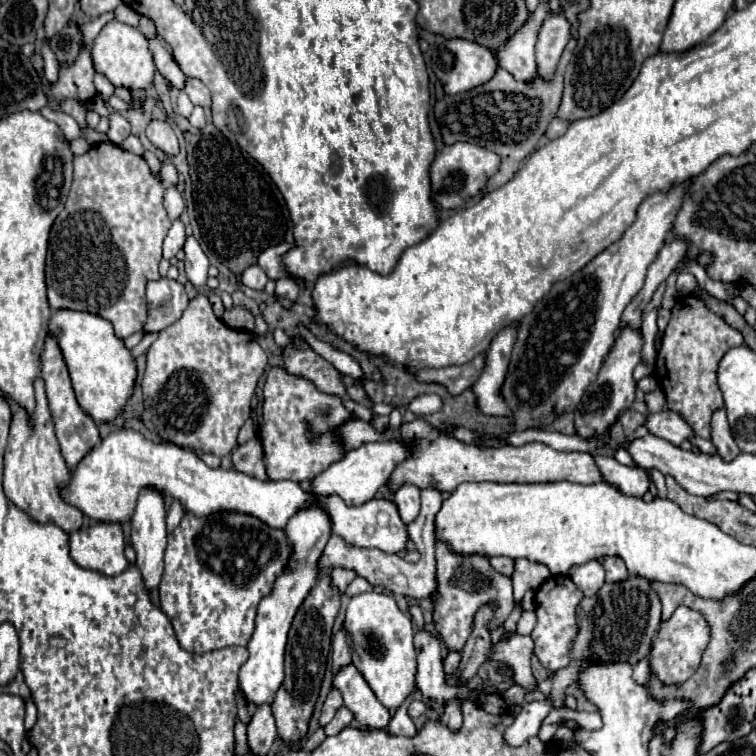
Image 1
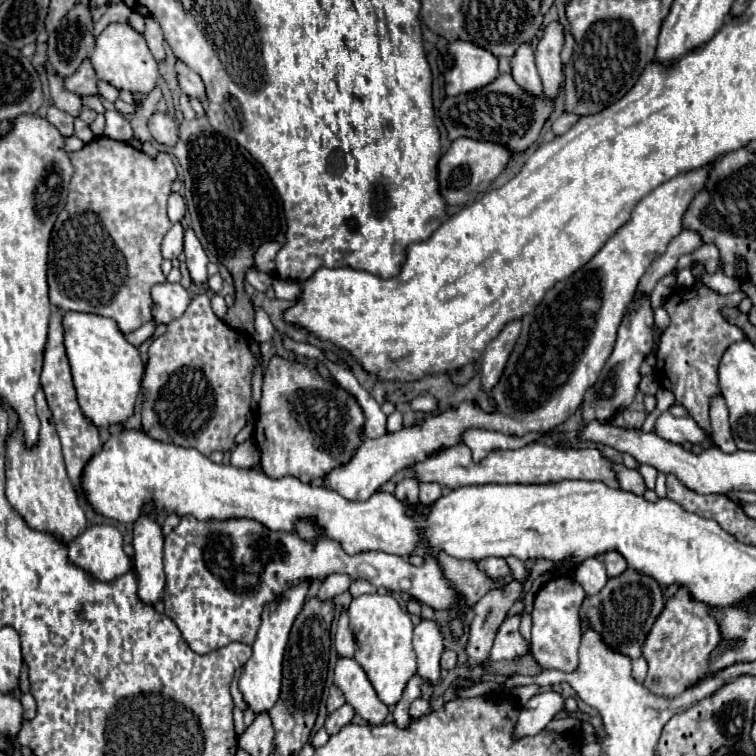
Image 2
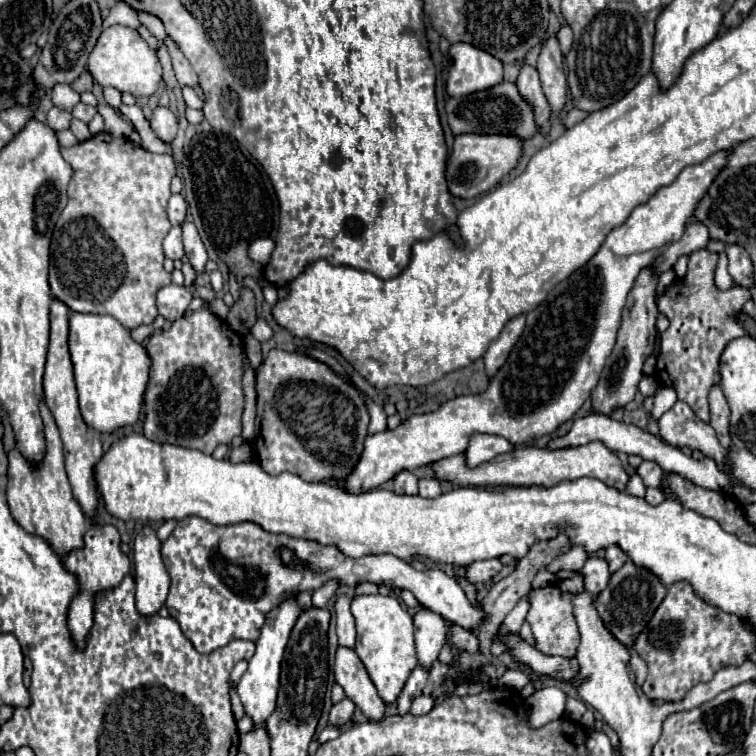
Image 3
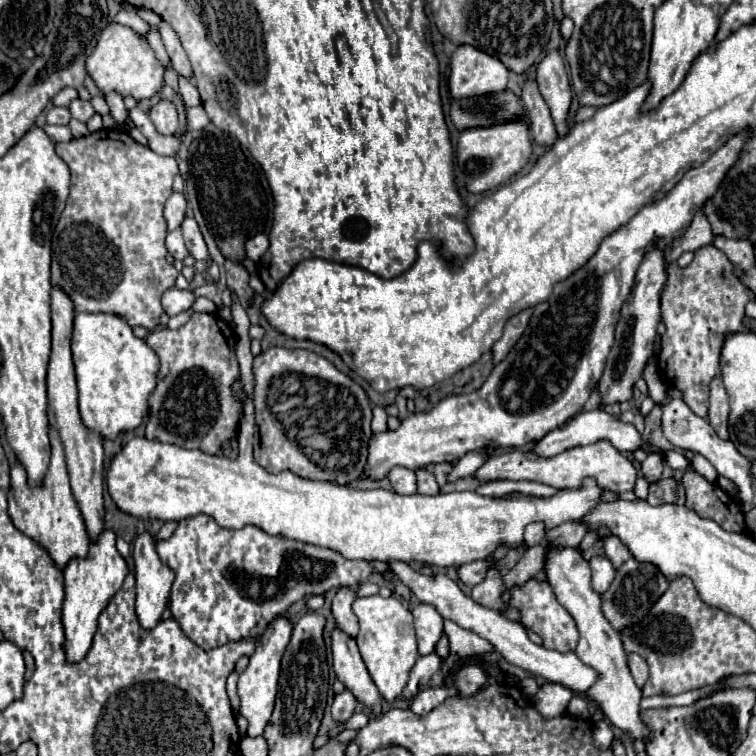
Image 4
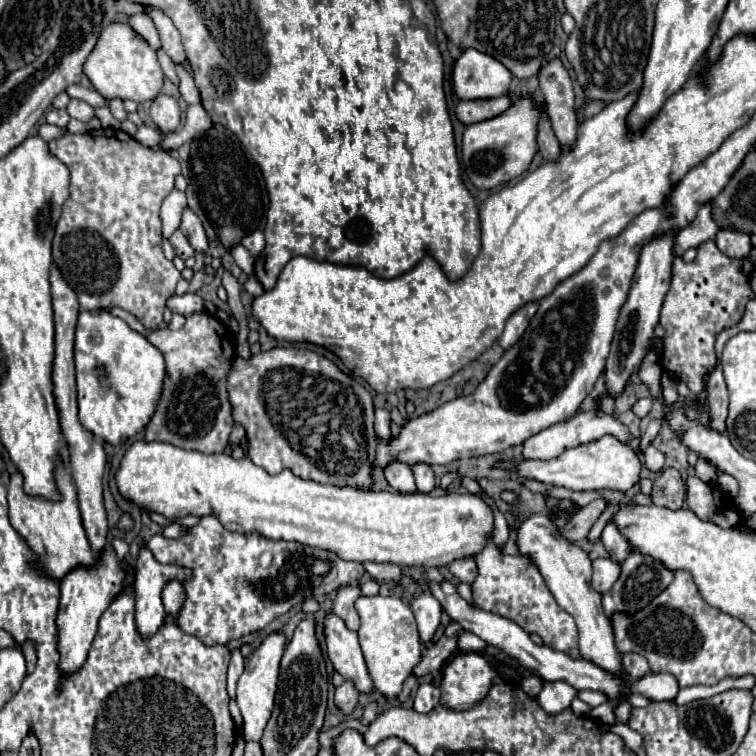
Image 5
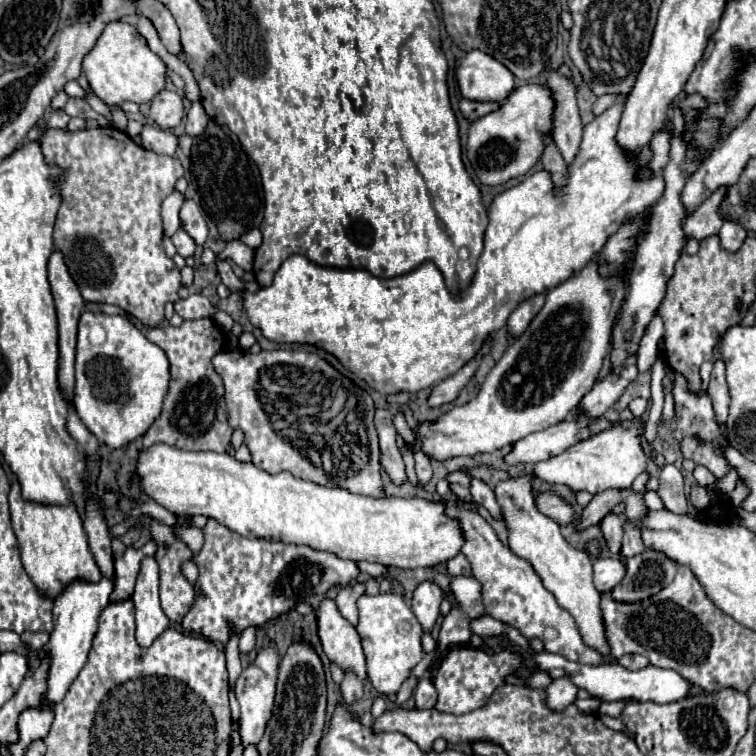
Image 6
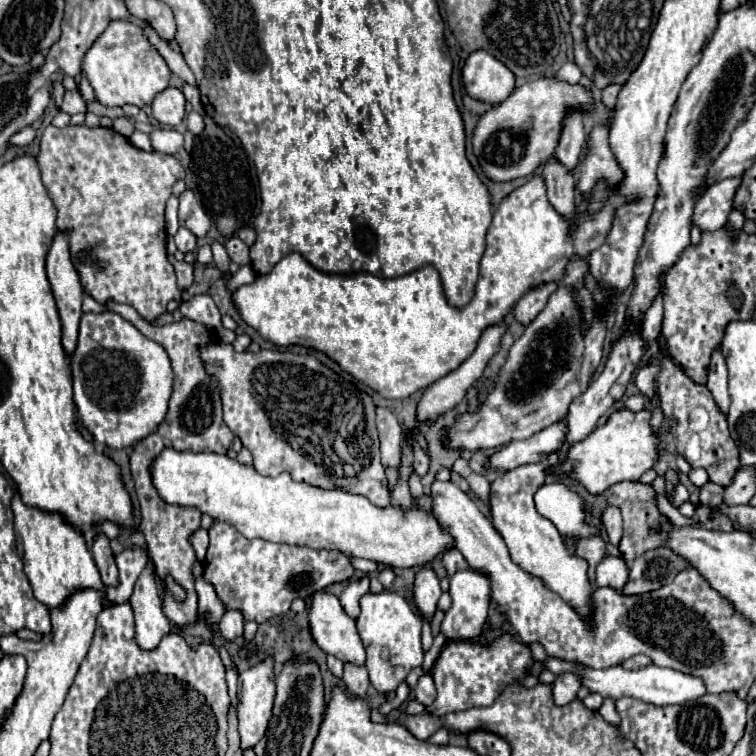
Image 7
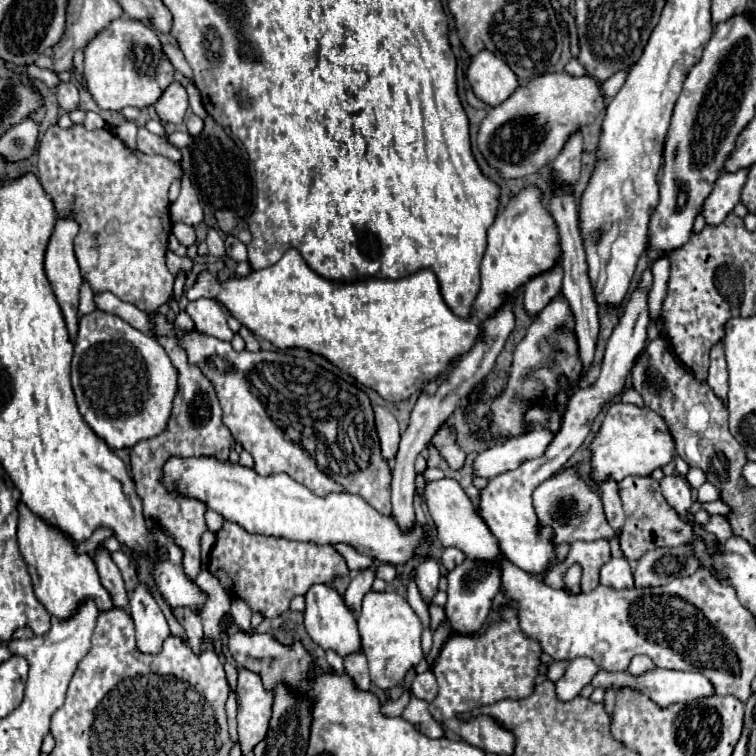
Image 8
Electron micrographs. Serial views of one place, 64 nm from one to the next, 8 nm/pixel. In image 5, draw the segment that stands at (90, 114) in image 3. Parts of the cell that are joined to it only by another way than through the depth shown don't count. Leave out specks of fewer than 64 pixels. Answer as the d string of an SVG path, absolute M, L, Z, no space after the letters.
M70 100L68 104L68 114L76 120L88 122L90 118L94 118L94 108L90 104L86 104L84 100Z

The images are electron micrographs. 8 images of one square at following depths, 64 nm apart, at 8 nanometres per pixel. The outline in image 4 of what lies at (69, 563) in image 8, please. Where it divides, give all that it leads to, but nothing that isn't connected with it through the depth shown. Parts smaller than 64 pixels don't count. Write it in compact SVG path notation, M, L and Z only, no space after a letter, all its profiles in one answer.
M50 426L48 434L50 434L52 456L50 456L48 472L40 486L28 486L28 476L20 462L16 462L12 466L12 470L10 470L12 480L10 480L10 492L8 492L8 514L20 532L24 532L26 536L40 542L48 550L48 554L56 562L56 566L64 568L68 564L68 560L72 560L72 556L88 554L90 538L88 538L86 524L82 520L82 512L70 490L60 436L54 426Z

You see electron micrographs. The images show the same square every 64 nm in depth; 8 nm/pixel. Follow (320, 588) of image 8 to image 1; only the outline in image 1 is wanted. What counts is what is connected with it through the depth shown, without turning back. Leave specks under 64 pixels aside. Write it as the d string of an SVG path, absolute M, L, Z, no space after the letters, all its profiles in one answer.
M350 664L342 668L334 678L334 688L340 690L344 706L354 714L354 718L366 728L386 728L390 722L390 712L378 702L362 674Z

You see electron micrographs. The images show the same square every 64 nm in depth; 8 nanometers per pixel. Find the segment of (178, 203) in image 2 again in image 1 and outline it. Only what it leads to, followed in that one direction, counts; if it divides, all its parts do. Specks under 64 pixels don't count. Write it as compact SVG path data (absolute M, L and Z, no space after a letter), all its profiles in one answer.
M170 186L164 190L164 208L172 220L180 218L182 210L184 210L184 200L182 200L180 192L176 190L176 186Z

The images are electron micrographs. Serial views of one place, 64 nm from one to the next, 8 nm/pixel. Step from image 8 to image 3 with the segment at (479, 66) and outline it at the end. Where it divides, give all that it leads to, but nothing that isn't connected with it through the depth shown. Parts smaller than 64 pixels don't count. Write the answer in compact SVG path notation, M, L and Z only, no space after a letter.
M456 42L450 46L446 80L446 92L450 96L468 96L472 92L496 86L502 80L502 62L492 54L466 42Z

